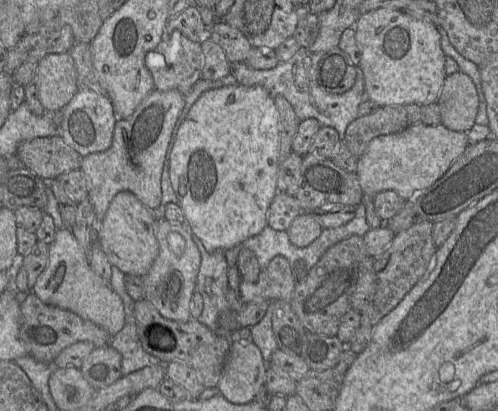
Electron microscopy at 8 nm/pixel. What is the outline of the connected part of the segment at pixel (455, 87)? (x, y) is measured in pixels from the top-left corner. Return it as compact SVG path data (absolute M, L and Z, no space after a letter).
M465 73L446 76L437 103L446 128L468 132L475 124L479 98L475 84Z

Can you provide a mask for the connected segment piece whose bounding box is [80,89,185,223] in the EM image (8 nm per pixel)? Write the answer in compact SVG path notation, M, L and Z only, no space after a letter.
M154 89L129 118L116 120L109 149L83 157L80 170L87 180L88 198L92 202L97 223L105 216L114 196L121 191L130 191L151 210L160 206L161 176L166 151L184 105L185 95L179 91Z

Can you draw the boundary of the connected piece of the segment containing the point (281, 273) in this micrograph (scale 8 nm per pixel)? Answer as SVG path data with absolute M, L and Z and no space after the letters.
M276 256L270 261L265 270L261 270L256 282L241 280L238 293L245 304L265 300L282 300L290 302L297 282L298 281L288 259L284 256Z

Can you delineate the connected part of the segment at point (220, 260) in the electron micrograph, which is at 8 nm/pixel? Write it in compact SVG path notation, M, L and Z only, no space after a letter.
M192 235L192 238L201 256L196 290L202 295L203 310L197 321L218 334L229 336L239 325L226 299L229 266L225 250L208 252L198 237Z

